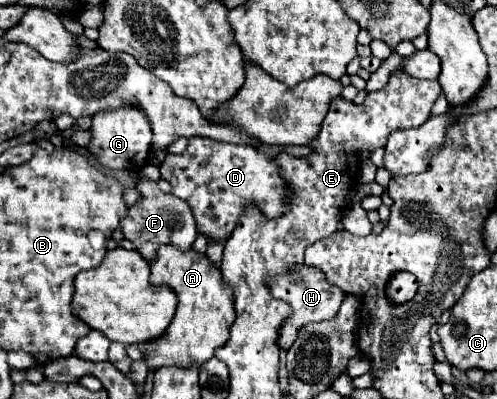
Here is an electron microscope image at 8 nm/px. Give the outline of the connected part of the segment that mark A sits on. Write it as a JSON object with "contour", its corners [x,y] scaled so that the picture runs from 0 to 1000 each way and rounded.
{"contour":[[[332,614],[316,634],[316,654],[304,659],[304,704],[308,714],[332,714],[352,729],[356,779],[324,845],[284,865],[300,930],[324,920],[404,920],[429,895],[433,875],[457,860],[461,820],[473,805],[469,749],[461,744],[461,714],[445,704],[445,679],[421,659],[416,639],[400,639],[388,624],[364,634],[348,614]]]}

